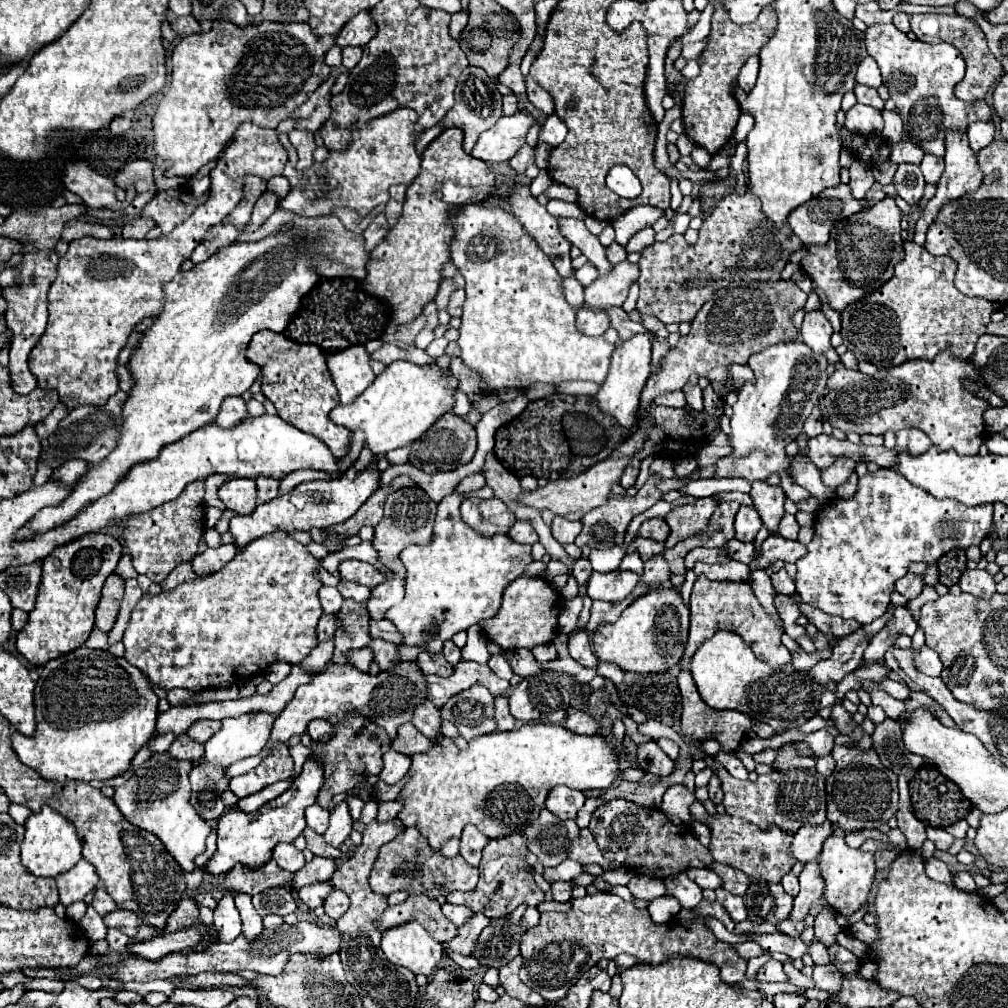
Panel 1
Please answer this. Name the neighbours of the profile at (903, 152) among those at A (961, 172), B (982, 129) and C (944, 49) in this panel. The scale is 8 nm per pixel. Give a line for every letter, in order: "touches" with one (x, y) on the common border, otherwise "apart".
A: apart
B: apart
C: touches (914, 144)

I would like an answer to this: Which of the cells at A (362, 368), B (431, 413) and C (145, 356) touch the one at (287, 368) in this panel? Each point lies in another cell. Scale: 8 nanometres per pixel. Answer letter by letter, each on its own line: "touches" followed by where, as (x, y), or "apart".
A: touches (332, 380)
B: touches (337, 423)
C: touches (249, 345)

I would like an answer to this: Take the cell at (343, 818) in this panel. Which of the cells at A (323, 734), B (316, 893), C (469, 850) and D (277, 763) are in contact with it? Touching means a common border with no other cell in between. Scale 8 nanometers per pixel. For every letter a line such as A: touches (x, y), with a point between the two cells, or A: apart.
A: apart
B: apart
C: apart
D: apart

